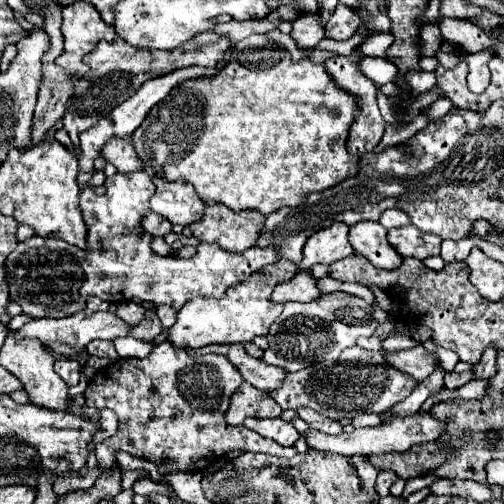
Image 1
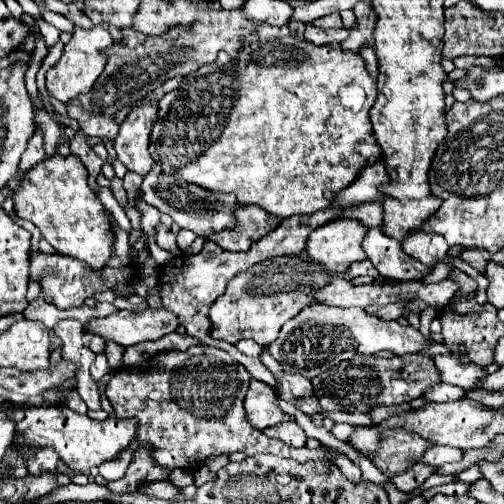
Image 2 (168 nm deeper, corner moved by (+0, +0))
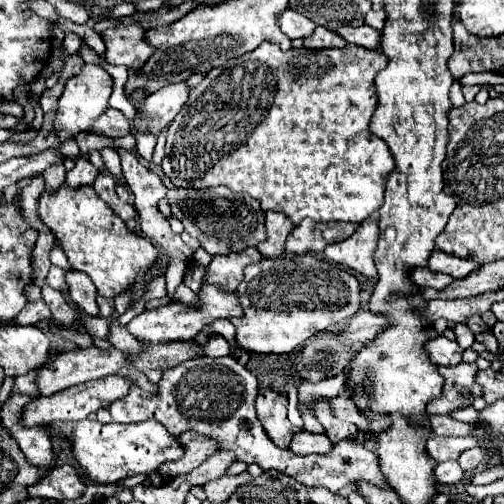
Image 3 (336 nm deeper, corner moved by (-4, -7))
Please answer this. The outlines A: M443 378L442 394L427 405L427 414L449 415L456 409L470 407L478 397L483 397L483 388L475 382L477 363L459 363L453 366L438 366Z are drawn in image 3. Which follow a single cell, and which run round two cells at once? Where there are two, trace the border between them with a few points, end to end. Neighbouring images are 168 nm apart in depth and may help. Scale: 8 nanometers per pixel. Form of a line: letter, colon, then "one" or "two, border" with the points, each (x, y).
A: one

